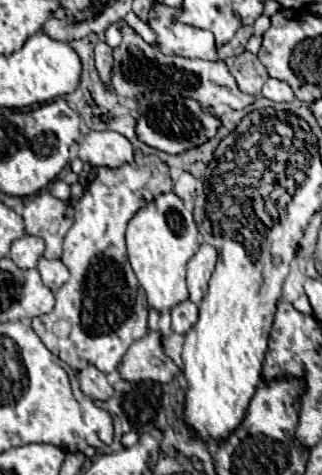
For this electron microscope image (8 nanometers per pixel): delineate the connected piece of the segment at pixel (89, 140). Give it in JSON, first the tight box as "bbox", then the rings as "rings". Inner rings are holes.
{"bbox":[78,132,134,168],"rings":[[[90,132],[78,142],[78,158],[94,168],[118,168],[134,160],[134,146],[118,132]]]}

